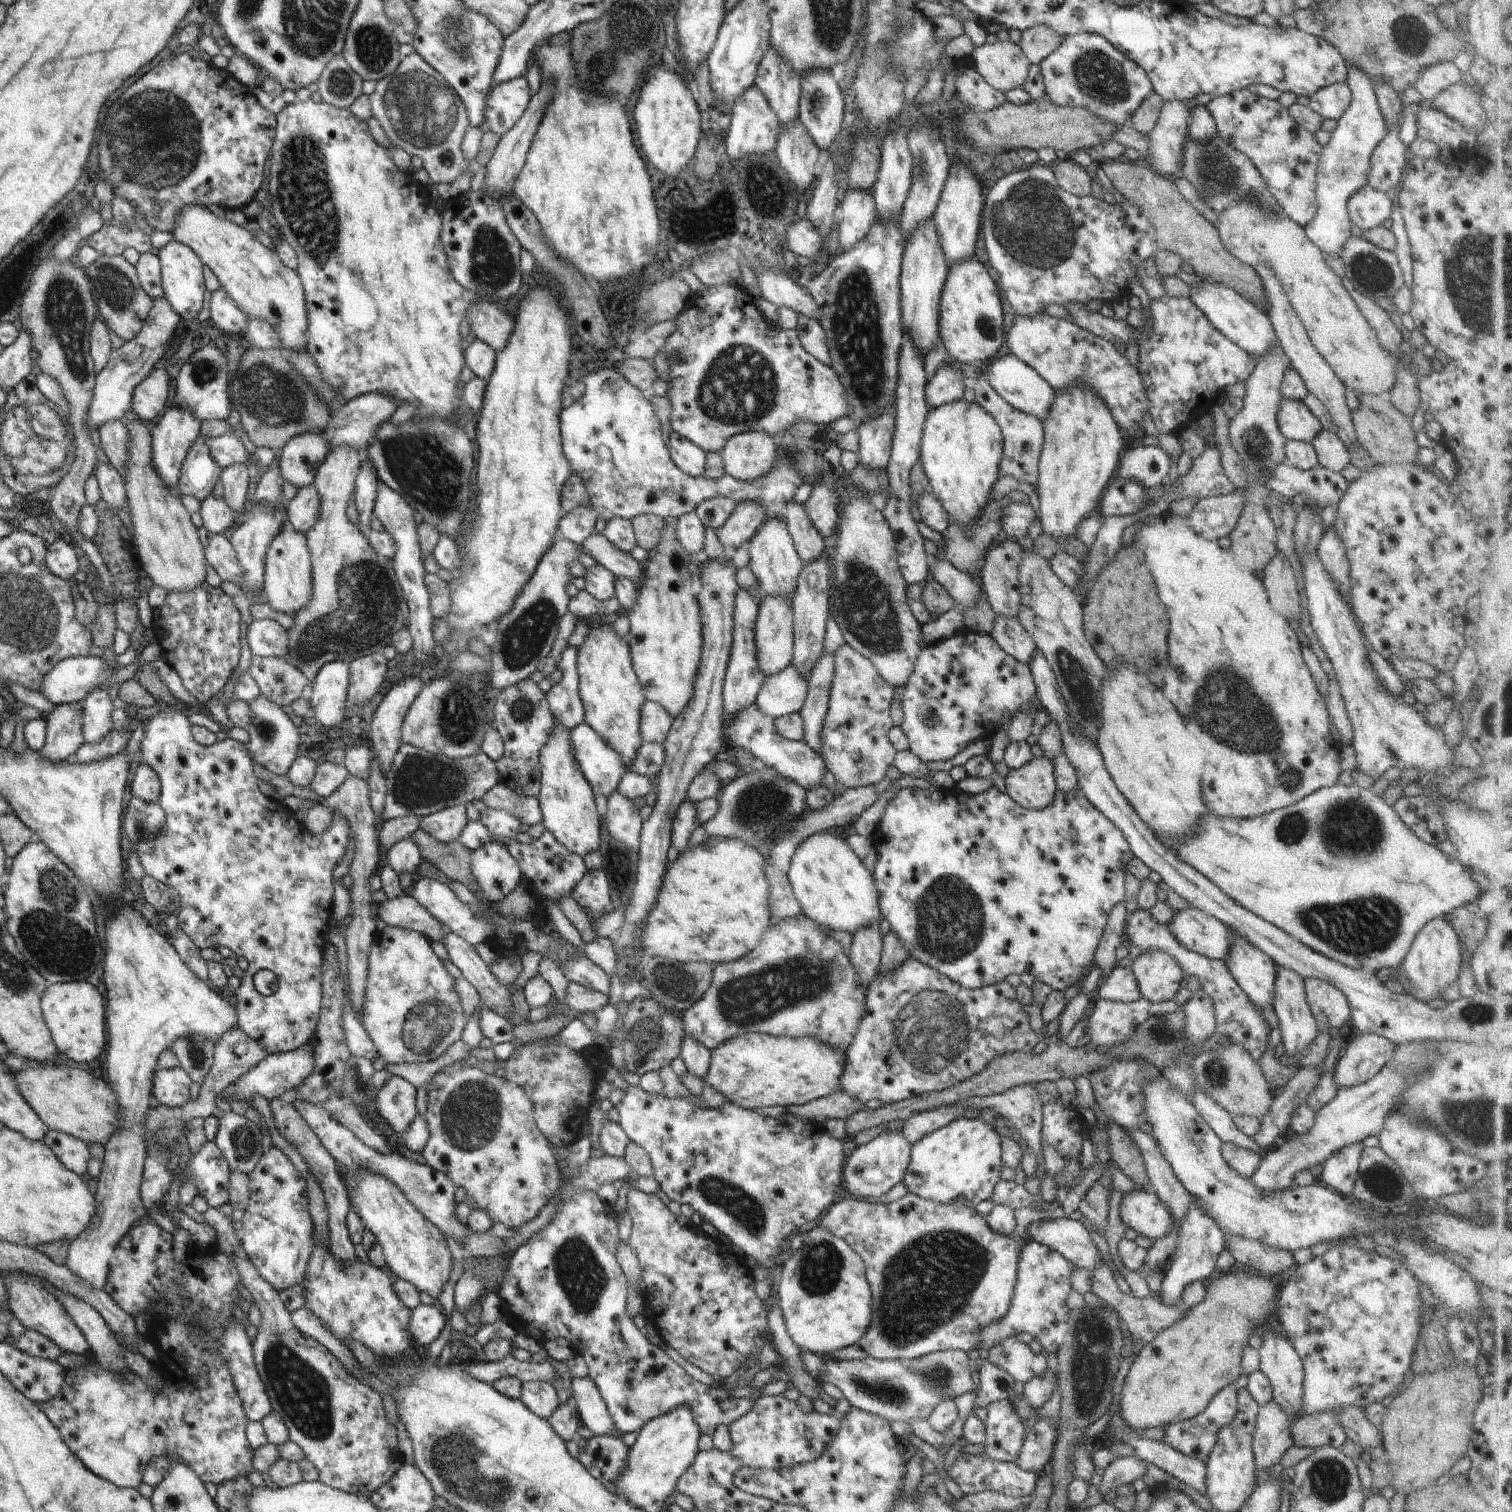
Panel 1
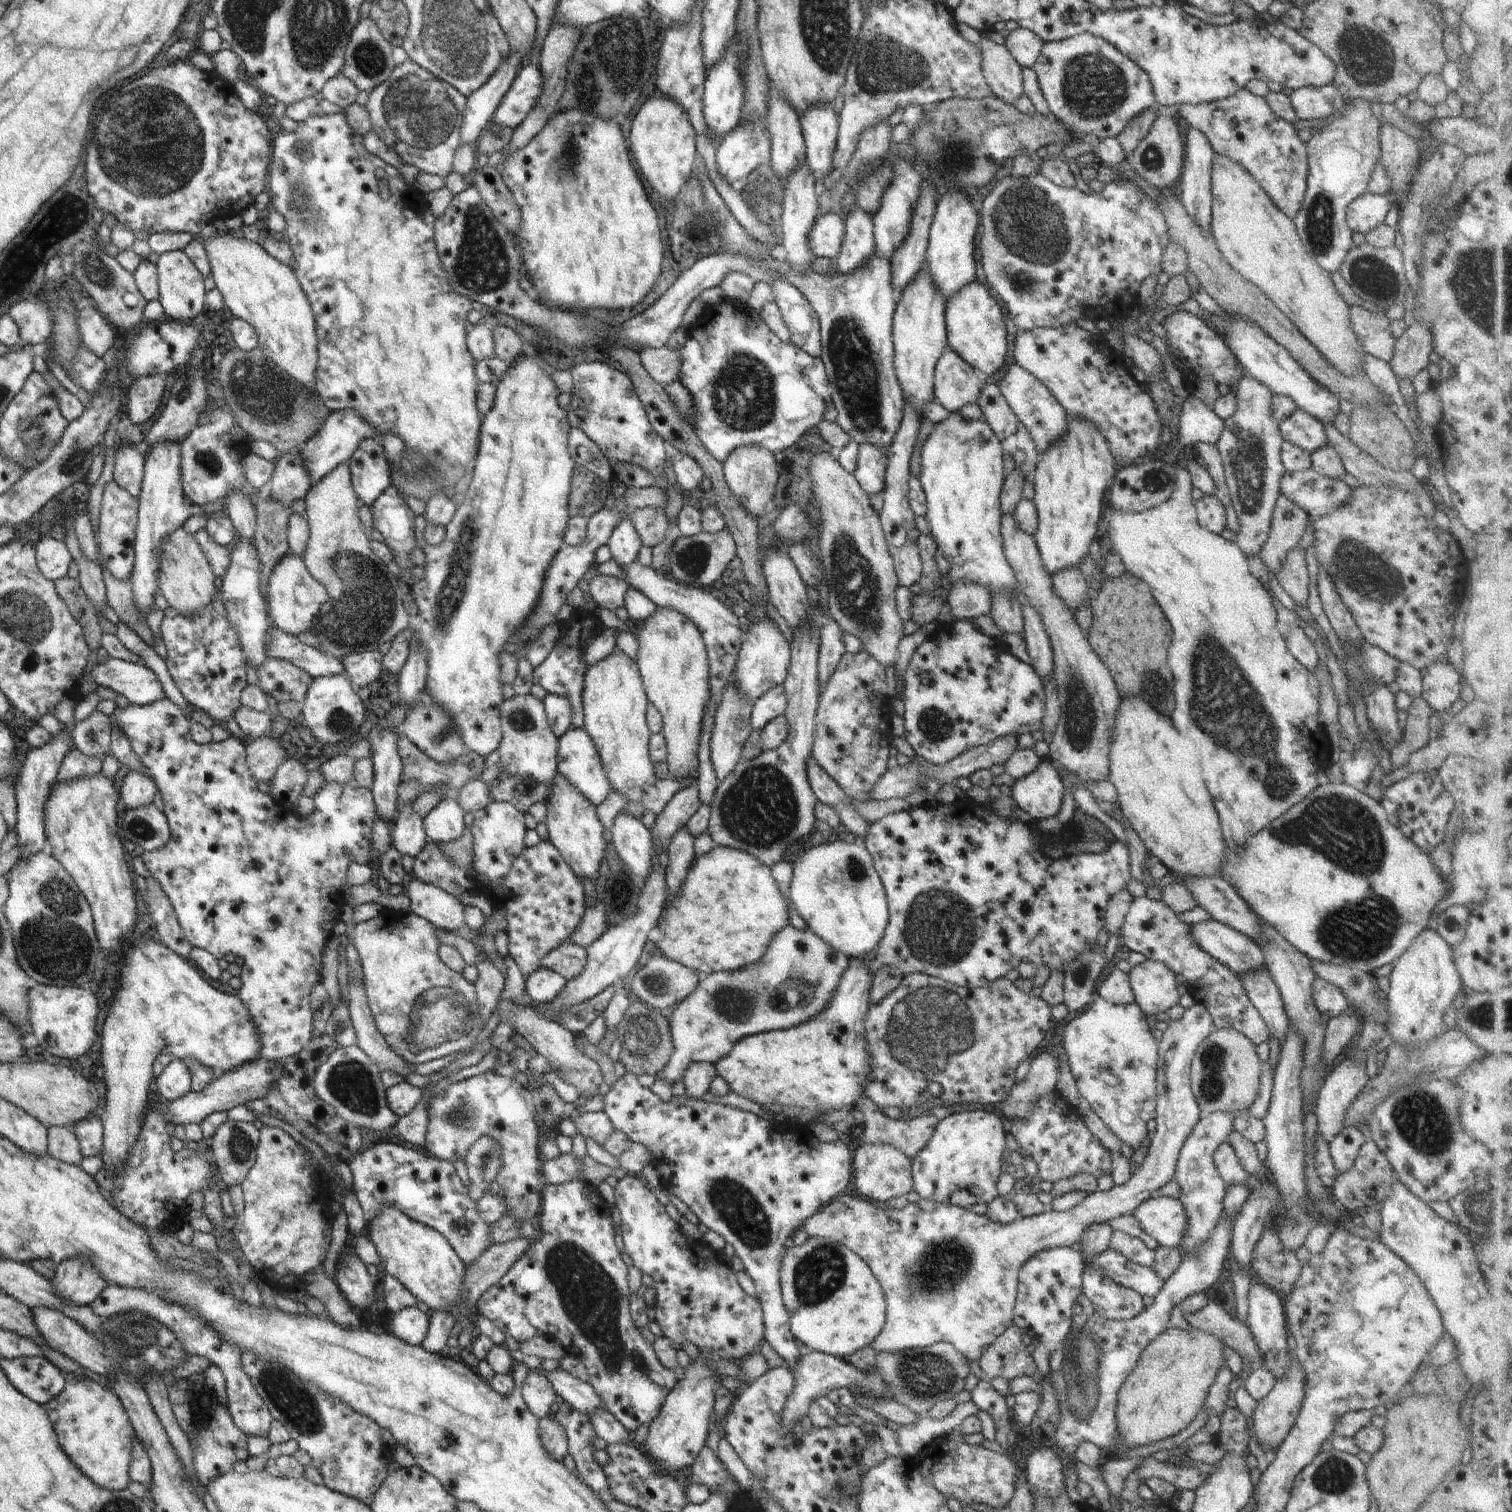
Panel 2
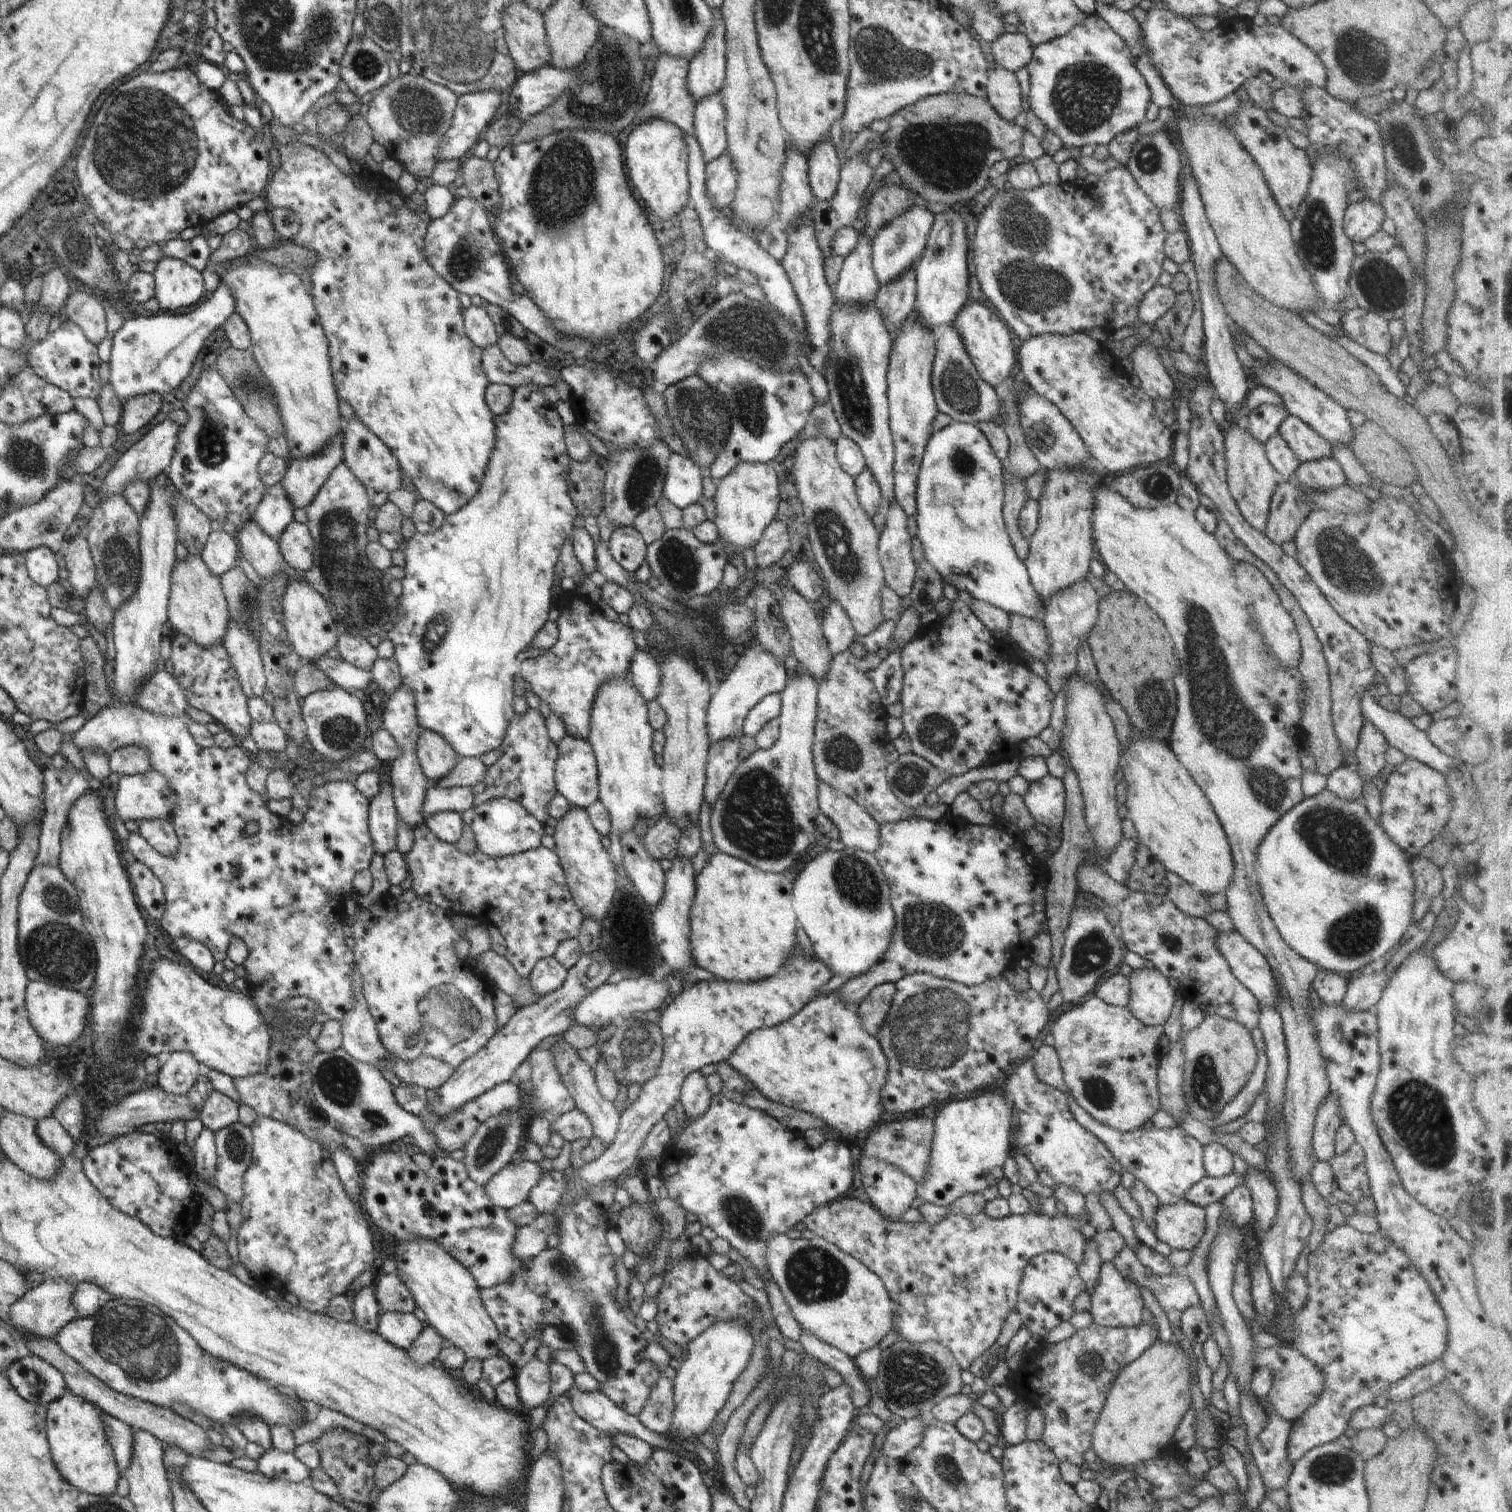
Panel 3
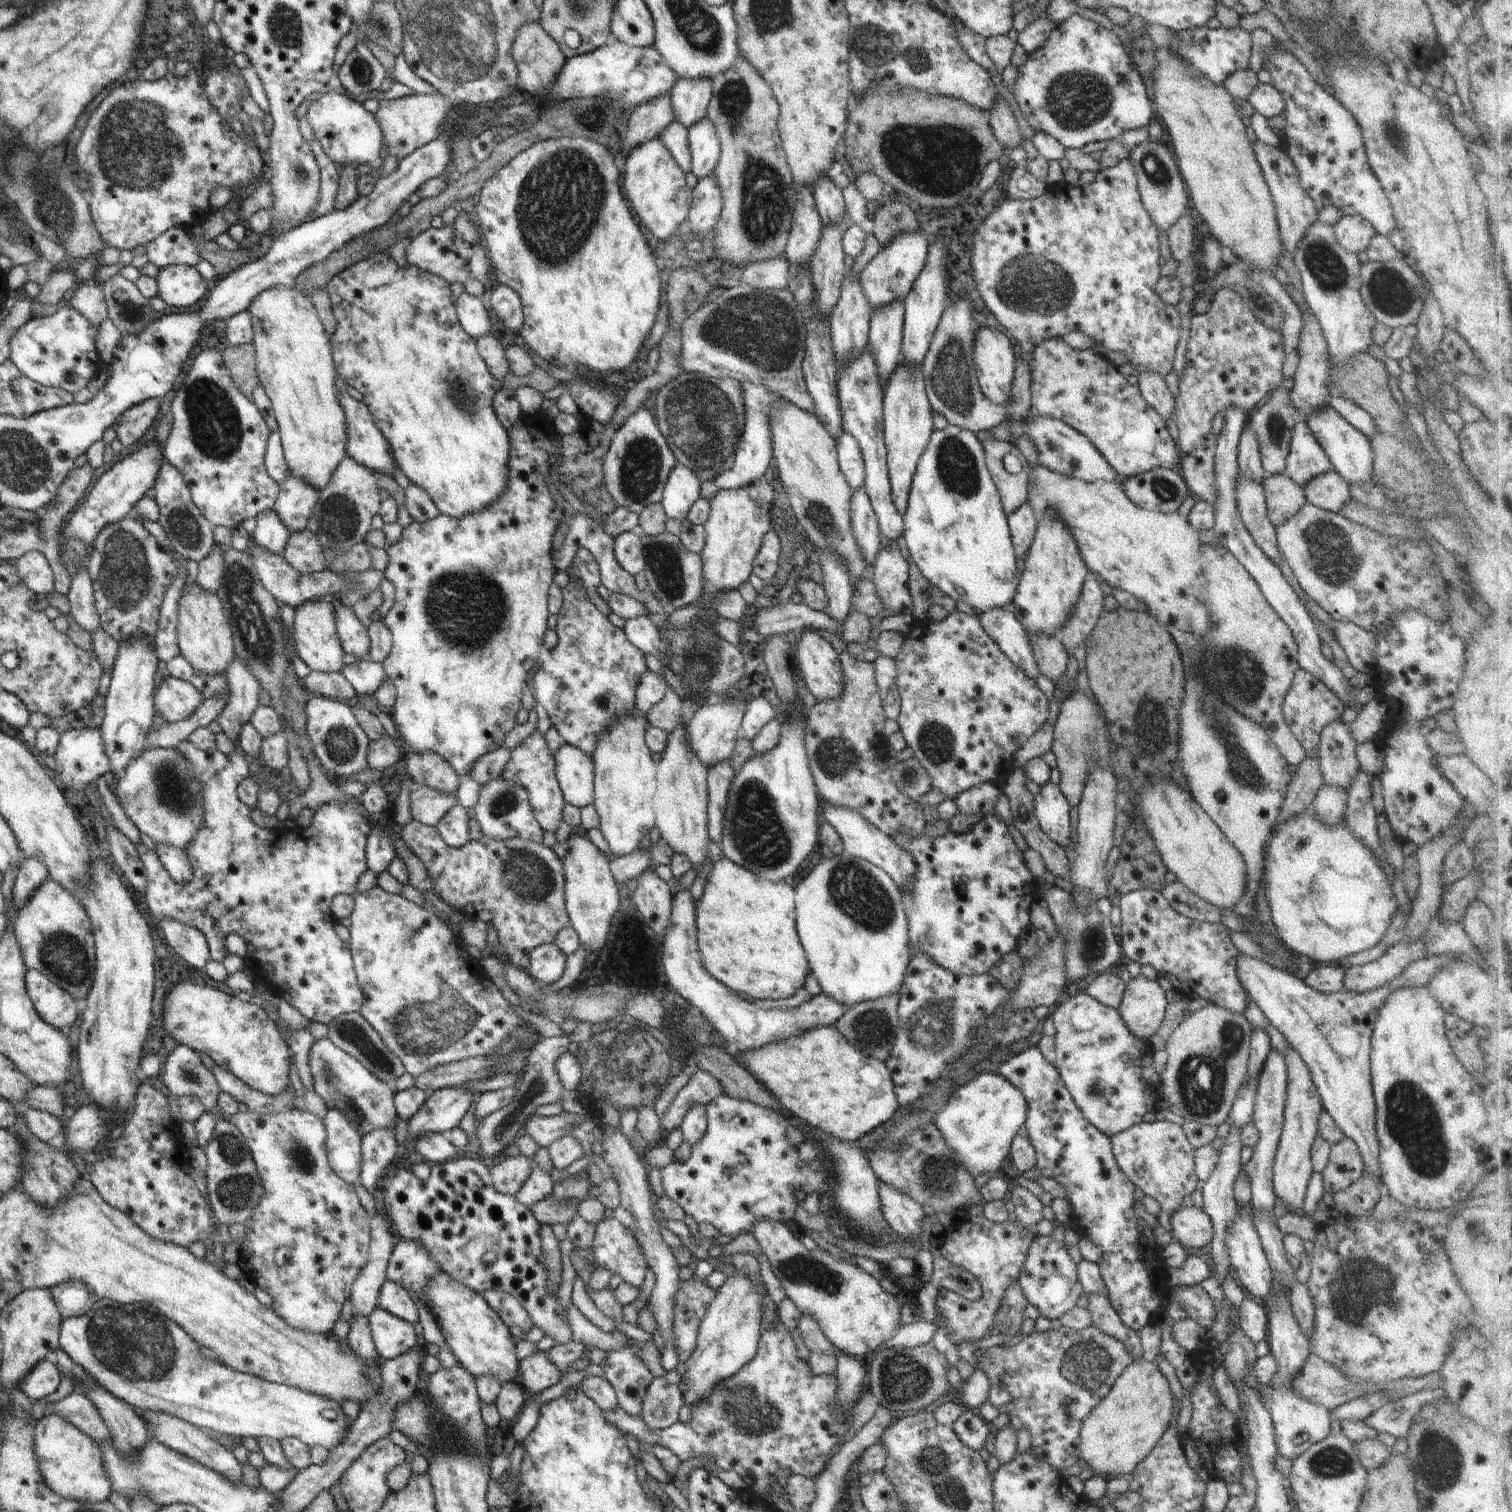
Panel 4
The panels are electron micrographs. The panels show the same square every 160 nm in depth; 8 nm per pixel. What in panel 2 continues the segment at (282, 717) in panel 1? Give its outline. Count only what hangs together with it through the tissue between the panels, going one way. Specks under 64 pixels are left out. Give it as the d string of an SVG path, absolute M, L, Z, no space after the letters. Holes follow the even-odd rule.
M272 734L259 736L255 741L246 742L248 768L257 780L269 783L278 767L286 760L283 746Z

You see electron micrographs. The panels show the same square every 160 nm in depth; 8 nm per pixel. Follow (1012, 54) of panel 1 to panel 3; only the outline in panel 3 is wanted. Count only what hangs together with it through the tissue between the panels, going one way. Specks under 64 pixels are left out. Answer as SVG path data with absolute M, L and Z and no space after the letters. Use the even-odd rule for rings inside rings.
M998 63L989 66L986 100L1011 124L1019 121L1021 110L1021 90L1015 73Z

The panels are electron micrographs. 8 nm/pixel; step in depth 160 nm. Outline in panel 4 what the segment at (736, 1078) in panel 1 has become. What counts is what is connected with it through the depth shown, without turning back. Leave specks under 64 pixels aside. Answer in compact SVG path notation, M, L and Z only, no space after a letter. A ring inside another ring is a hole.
M818 1025L807 1031L796 1033L788 1038L772 1041L757 1049L746 1052L734 1052L734 1060L746 1068L786 1106L792 1114L808 1122L814 1129L824 1130L841 1141L853 1140L873 1132L876 1126L890 1119L896 1112L899 1102L894 1092L894 1083L886 1065L877 1058L866 1056L835 1027Z

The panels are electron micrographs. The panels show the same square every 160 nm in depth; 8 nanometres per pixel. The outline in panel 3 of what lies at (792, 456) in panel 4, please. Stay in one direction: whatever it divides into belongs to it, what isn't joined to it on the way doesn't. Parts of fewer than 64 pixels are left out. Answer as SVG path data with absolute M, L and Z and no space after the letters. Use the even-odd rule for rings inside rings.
M824 437L806 439L795 449L793 481L807 524L807 539L828 586L830 598L847 612L857 635L872 634L884 620L881 590L885 581L879 554L879 533L857 497L853 476L840 468L834 441Z

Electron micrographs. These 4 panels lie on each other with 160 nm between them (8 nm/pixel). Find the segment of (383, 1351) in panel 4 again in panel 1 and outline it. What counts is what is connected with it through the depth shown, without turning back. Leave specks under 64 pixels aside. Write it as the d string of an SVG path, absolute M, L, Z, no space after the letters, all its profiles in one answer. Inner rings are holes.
M420 1303L411 1311L409 1331L414 1344L427 1348L444 1330L447 1316L444 1315L442 1308L437 1303L432 1305Z

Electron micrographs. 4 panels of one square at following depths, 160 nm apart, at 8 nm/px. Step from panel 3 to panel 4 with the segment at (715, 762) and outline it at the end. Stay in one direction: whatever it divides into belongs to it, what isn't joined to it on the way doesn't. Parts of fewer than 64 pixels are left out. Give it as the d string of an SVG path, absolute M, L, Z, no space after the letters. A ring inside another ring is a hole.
M729 759L713 764L707 769L707 831L710 840L720 846L723 837L725 804L728 802L728 791L735 773Z

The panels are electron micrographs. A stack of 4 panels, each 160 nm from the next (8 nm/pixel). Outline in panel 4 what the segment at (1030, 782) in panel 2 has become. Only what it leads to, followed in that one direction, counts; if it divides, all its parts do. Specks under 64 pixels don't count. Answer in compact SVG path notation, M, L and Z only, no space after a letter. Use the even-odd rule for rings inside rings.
M1051 781L1033 796L1035 816L1041 830L1060 847L1066 847L1071 840L1070 809L1063 793Z

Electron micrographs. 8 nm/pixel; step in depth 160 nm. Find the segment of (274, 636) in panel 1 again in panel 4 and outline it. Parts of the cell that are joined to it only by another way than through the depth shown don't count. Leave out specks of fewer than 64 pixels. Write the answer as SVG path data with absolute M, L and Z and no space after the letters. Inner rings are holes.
M363 660L344 665L340 673L354 687L358 696L373 695L382 680L387 677L382 663Z

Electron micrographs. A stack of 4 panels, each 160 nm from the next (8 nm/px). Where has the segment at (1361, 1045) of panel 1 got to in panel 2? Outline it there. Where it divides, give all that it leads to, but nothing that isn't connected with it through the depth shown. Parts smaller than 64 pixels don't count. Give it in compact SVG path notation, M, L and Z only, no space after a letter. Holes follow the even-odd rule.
M1344 1059L1336 1066L1330 1068L1326 1078L1319 1088L1316 1098L1314 1098L1314 1110L1318 1119L1318 1135L1320 1135L1327 1143L1329 1143L1345 1126L1344 1115L1348 1107L1362 1087L1368 1082L1368 1074L1366 1073L1364 1063L1353 1061L1352 1059Z

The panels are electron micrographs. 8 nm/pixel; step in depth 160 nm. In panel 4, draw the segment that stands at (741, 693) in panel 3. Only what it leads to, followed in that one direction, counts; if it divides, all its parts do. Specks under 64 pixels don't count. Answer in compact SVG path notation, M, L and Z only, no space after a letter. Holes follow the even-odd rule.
M718 698L700 705L692 715L687 724L689 747L707 768L731 757L735 742L742 735L740 730L745 710L744 705L732 699Z

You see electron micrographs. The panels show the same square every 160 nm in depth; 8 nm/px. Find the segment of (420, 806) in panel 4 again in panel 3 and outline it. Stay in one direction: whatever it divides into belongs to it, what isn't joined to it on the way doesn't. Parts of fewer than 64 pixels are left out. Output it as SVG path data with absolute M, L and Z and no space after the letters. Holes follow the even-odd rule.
M432 786L425 794L423 804L425 820L427 816L442 811L452 811L462 815L465 810L471 806L474 807L473 796L471 787L440 788Z

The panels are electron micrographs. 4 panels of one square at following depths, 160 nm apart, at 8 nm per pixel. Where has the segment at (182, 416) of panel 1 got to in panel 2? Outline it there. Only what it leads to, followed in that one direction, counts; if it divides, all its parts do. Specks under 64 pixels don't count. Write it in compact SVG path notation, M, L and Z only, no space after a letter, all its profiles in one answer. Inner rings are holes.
M160 441L147 447L141 444L145 456L143 481L138 496L137 527L135 530L134 552L135 561L133 571L129 578L136 608L140 616L145 616L150 611L150 606L156 605L153 598L159 592L157 576L159 575L159 546L165 536L171 535L184 522L194 514L204 514L198 505L195 505L185 494L182 486L181 452L178 441Z

